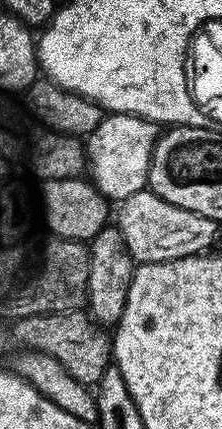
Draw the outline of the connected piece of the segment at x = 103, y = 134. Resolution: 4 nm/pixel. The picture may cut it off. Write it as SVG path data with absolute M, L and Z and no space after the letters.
M111 112L102 115L99 126L95 126L95 130L90 132L87 137L87 168L90 173L93 171L92 183L97 185L106 198L113 202L120 202L131 194L146 191L149 183L151 154L157 144L158 135L158 125L151 120L144 120L142 116L126 112Z

